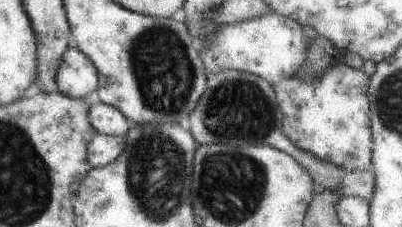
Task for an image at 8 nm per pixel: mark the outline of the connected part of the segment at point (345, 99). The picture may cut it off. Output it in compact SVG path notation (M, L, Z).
M343 62L328 67L322 76L304 80L291 76L273 87L282 117L282 132L296 148L324 162L348 169L367 170L372 165L372 133L367 95L369 76Z

